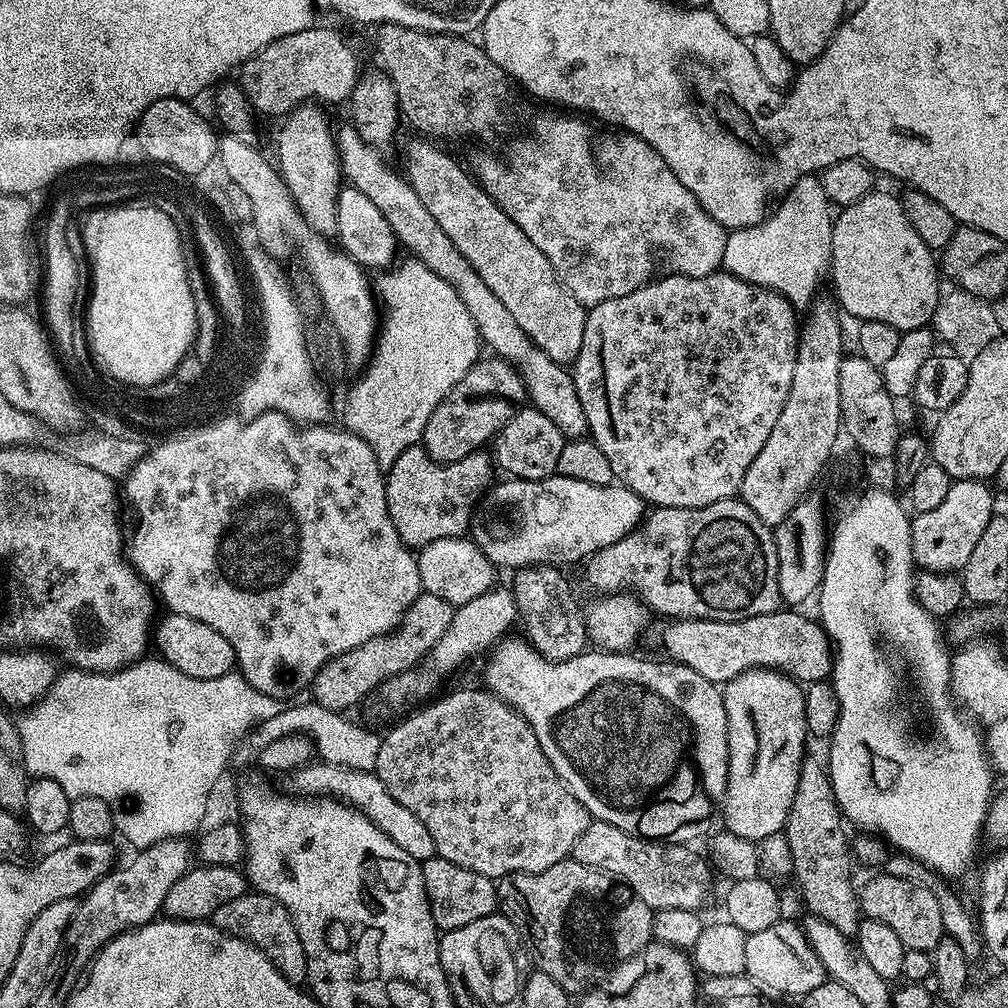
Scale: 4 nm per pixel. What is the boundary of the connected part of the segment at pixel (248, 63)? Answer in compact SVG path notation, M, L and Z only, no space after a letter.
M313 26L298 34L284 34L282 38L271 40L270 46L257 56L245 59L238 75L238 83L246 98L261 117L284 118L305 102L329 106L340 104L343 100L344 103L351 101L362 67L355 46L347 44L342 33L332 28Z

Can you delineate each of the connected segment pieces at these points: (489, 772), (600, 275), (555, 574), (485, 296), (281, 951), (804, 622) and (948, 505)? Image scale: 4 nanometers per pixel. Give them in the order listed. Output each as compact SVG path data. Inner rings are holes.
M460 688L457 692L446 693L445 696L437 695L431 702L417 707L413 716L408 716L401 724L394 725L388 733L385 731L378 746L375 774L382 786L390 790L394 802L402 802L402 806L406 806L406 810L415 814L422 821L422 826L430 830L436 855L446 862L454 862L454 866L466 866L466 870L474 870L474 874L493 878L503 878L515 872L541 872L571 857L574 842L578 842L582 830L586 830L590 817L582 802L578 802L578 798L574 798L574 794L561 782L554 766L550 766L550 758L542 754L542 746L538 746L538 738L534 738L534 730L530 730L526 718L522 718L522 714L518 714L506 701L499 700L491 692L480 688Z
M576 114L560 115L564 116L538 117L532 124L532 132L526 133L524 137L518 137L516 142L509 146L504 160L500 156L482 157L476 164L475 175L488 197L516 223L522 234L530 238L530 242L534 242L534 246L538 246L538 250L542 250L542 254L546 254L561 284L577 302L585 306L601 304L610 298L622 298L622 294L630 294L634 289L640 288L643 284L651 284L661 276L708 276L723 265L728 232L721 224L714 222L714 218L710 218L706 210L702 210L698 198L694 198L694 194L690 194L690 190L686 190L686 186L678 182L674 170L666 166L666 162L650 145L642 142L642 138L631 134L616 134L620 136L602 137L600 145L596 148L595 142L592 141L592 132L588 129L587 119Z
M537 564L522 568L515 573L510 587L516 599L519 619L524 620L524 632L532 648L542 654L542 658L562 662L566 658L581 656L589 647L588 628L584 625L582 608L576 605L568 580L559 567L550 564Z
M345 126L341 132L339 129L335 138L343 179L351 187L362 190L362 194L366 194L366 198L370 198L370 202L374 202L374 206L382 210L386 222L390 222L390 230L394 230L399 247L403 251L405 248L408 251L405 253L411 254L427 268L434 270L434 274L445 280L456 291L458 298L462 298L464 308L470 314L481 341L487 347L489 344L499 359L507 360L516 367L516 373L524 383L529 403L545 414L546 418L550 418L567 439L583 437L587 433L588 423L582 404L578 400L571 371L565 365L555 364L534 343L530 334L526 334L526 330L518 326L518 321L511 316L510 310L506 310L506 306L502 306L502 301L496 297L494 290L490 290L490 286L482 282L482 278L474 270L474 266L466 262L458 246L454 246L454 242L446 238L446 230L442 230L442 226L434 222L430 210L426 210L425 204L422 203L422 198L414 194L414 186L410 186L408 179L399 171L394 172L380 157L383 156L381 149L371 148L358 134L358 130L351 126Z
M255 890L249 891L242 898L234 898L234 902L221 906L212 916L211 923L226 934L242 938L265 952L270 962L274 962L276 969L292 984L300 986L307 981L308 967L302 942L294 930L290 914L273 896L261 896Z
M777 610L767 612L745 620L678 620L669 619L660 632L660 644L664 647L663 655L673 664L685 664L702 674L711 684L723 686L739 672L747 668L774 668L791 676L797 682L815 682L828 680L832 674L832 642L815 619L803 616L800 610Z
M957 480L950 486L946 499L935 510L915 513L912 522L912 553L925 572L959 573L970 562L978 537L994 515L993 489L982 480Z

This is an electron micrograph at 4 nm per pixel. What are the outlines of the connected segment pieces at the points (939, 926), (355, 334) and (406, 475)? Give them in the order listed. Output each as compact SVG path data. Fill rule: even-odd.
M876 874L869 884L859 891L861 913L869 920L886 922L886 926L890 926L890 930L894 930L894 934L902 938L905 948L931 954L946 935L936 893L911 880L903 880L891 874L883 875Z
M227 134L221 135L218 140L218 163L225 168L229 185L233 189L236 187L252 207L250 220L253 225L256 223L259 247L269 257L288 256L292 251L300 255L324 303L324 312L332 323L331 331L340 342L345 361L349 365L367 365L374 351L374 333L378 328L378 300L370 280L364 277L367 276L365 269L355 264L339 247L331 248L328 245L331 243L306 223L277 167L273 163L268 164L258 149L256 144L238 142L238 138Z
M413 446L398 454L398 462L387 469L384 489L390 518L398 538L407 548L419 550L438 538L463 537L469 531L472 514L480 497L493 483L494 461L487 451L471 452L453 464L432 460L423 446Z

